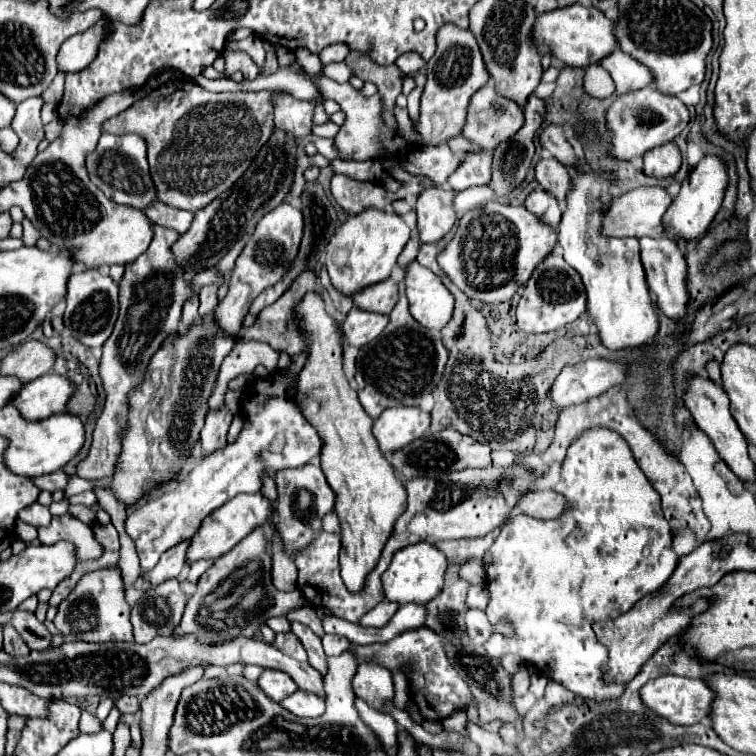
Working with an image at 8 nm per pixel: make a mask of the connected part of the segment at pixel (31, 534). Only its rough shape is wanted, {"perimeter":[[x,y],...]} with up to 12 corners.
{"perimeter":[[17,520],[15,531],[29,543],[38,537],[37,528]]}

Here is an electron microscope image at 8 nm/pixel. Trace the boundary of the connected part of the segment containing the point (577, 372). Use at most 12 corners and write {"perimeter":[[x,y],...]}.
{"perimeter":[[588,359],[564,367],[554,407],[600,397],[626,379],[626,365]]}

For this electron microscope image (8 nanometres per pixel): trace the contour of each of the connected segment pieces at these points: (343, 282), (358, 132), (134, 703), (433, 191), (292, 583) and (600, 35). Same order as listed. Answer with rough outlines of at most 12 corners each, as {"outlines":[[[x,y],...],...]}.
{"outlines":[[[392,209],[348,217],[330,237],[332,285],[388,279],[410,227]],[[308,75],[346,121],[334,137],[344,161],[374,157],[374,143],[402,155],[408,143],[382,125],[380,95]],[[122,695],[116,701],[116,707],[122,713],[136,713],[140,701]],[[456,191],[418,195],[422,243],[440,241],[456,223]],[[272,541],[272,579],[278,591],[294,591],[298,569],[282,541]],[[588,5],[540,15],[532,35],[570,67],[616,47],[614,19]]]}

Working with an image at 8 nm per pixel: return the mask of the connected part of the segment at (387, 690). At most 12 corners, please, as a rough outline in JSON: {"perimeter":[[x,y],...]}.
{"perimeter":[[362,663],[352,687],[370,707],[382,711],[394,699],[392,673]]}

